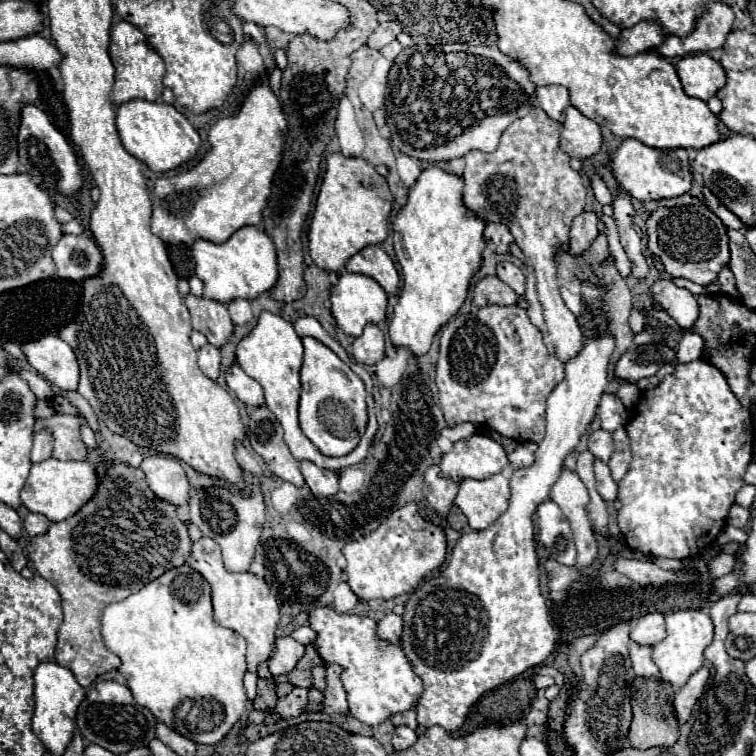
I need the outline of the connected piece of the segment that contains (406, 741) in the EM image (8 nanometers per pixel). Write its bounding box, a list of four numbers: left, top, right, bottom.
[392,726,416,750]

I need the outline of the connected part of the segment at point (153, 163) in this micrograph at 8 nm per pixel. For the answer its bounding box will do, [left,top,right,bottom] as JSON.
[116,100,202,172]

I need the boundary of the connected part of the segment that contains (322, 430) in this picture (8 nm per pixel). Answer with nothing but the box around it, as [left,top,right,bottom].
[300,338,366,456]

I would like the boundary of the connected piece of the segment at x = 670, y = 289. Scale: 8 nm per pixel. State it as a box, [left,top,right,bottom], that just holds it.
[650,280,698,328]

